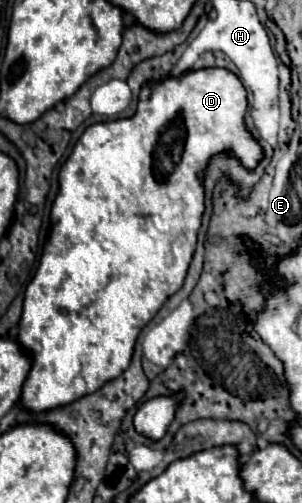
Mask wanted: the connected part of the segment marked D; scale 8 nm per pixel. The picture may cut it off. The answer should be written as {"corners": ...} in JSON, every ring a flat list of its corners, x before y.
{"corners":[[218,67,216,69,198,69,198,71,184,73,182,77,168,77,162,83,144,85,142,93,140,93,140,103,138,103,136,115,132,119,96,123,96,125,90,125,82,133,72,155,68,157,68,161,60,169,60,191,58,191,56,201,52,203,52,213,50,213,52,233,50,233,50,239,48,239,44,253,40,257,40,267,36,271,36,277,30,281,30,285,26,287,26,295,24,295,24,309,22,309,20,329,18,329,16,339,22,347,22,351,28,357,32,357,32,365,30,365,30,371,24,381,22,395,20,395,20,403,28,411,40,413,40,411,56,409,58,405,70,405,70,401,76,401,78,397,98,391,106,381,112,381,114,377,118,377,118,373,126,371,126,365,130,365,130,357,134,353,134,343,136,343,142,327,158,313,158,309,164,305,164,301,170,295,174,295,184,283,188,265,194,255,196,235,198,235,202,213,204,213,204,187,200,181,200,173,206,169,210,155,220,153,220,151,232,151,234,157,238,157,246,169,254,169,258,165,258,161,262,159,262,147,258,145,258,141,254,141,254,137,250,137,250,133,246,133,246,127,244,127,246,109,248,109,246,89,234,73,230,73,226,69,218,69]]}

